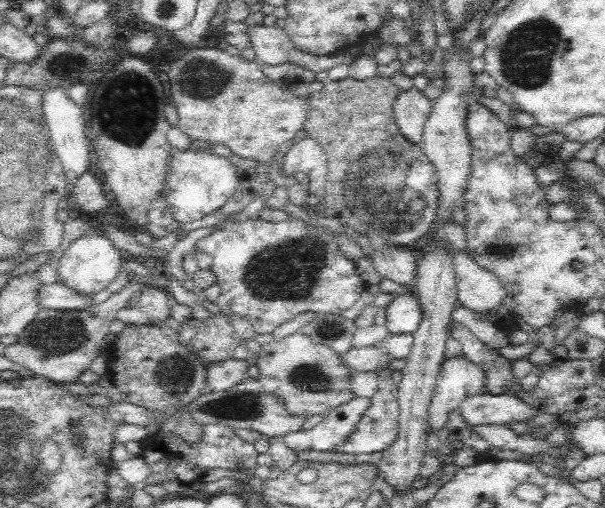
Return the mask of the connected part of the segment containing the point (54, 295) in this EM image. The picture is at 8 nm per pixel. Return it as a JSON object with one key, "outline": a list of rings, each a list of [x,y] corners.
{"outline":[[[57,280],[55,283],[45,285],[40,293],[42,309],[91,309],[94,306],[92,294],[86,294],[72,288],[68,284]]]}

